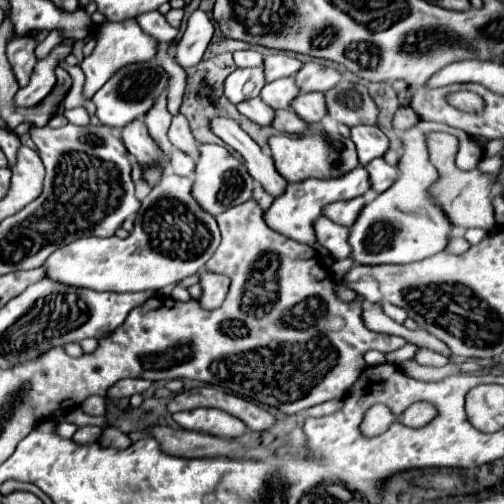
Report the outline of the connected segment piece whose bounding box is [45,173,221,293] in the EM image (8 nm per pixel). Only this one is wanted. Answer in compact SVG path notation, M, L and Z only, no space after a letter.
M165 173L161 181L151 189L151 193L141 201L137 211L133 231L127 239L119 237L81 237L67 247L51 253L47 259L47 277L59 283L69 283L75 287L87 287L95 291L159 291L167 285L173 285L181 279L197 275L205 263L213 257L215 249L221 243L221 233L215 223L215 217L201 209L195 201L193 193L193 179L191 177L177 177Z

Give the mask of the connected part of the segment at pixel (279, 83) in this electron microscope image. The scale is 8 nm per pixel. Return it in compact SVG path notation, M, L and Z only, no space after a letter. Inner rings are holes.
M293 77L277 79L275 83L267 83L261 89L261 99L273 109L289 109L289 103L295 99L295 95L299 95L299 89Z

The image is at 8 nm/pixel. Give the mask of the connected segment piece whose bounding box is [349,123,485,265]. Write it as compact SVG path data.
M417 123L415 127L403 131L401 133L403 151L397 163L397 169L399 169L397 181L387 191L379 193L375 201L367 203L351 227L349 243L351 243L351 257L355 263L363 263L363 265L413 263L447 249L453 225L449 217L445 215L445 211L437 205L437 201L433 201L433 195L429 193L433 183L439 179L439 173L429 161L427 145L425 141L421 141L421 129L443 129L455 135L459 139L455 165L463 171L475 169L485 155L485 149L475 137L443 123Z

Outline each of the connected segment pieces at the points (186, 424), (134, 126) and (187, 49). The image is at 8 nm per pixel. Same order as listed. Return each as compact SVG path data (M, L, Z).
M199 407L199 409L191 409L191 411L179 411L179 413L173 414L172 418L183 429L209 433L215 437L233 439L233 437L239 437L245 433L245 425L221 409Z
M135 119L135 123L129 123L121 131L121 139L127 147L127 151L137 159L141 169L149 169L151 165L157 165L161 171L169 163L169 159L163 155L161 147L151 139L147 125L141 119Z
M201 9L193 11L193 15L187 21L187 29L181 41L177 43L177 55L175 55L177 63L181 67L191 67L199 63L213 39L213 33L215 33L215 27L213 27L211 17L203 13Z

